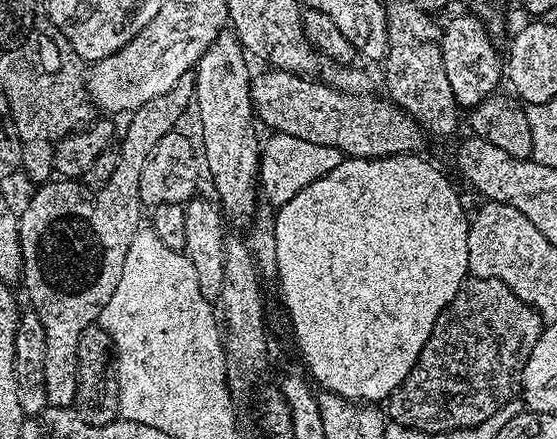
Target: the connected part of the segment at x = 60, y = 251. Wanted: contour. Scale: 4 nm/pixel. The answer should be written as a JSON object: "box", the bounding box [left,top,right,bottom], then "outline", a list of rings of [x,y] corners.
{"box":[18,71,194,408],"outline":[[[193,71],[180,74],[176,86],[129,117],[126,137],[118,148],[119,165],[112,178],[85,196],[83,185],[74,178],[54,178],[37,185],[34,197],[18,216],[22,247],[20,284],[26,287],[29,307],[40,314],[44,326],[44,390],[51,408],[69,408],[76,398],[78,385],[78,347],[86,328],[101,317],[108,298],[116,291],[124,258],[132,246],[134,233],[144,220],[140,198],[140,174],[144,162],[156,150],[156,142],[174,131],[176,120],[194,99]]]}

